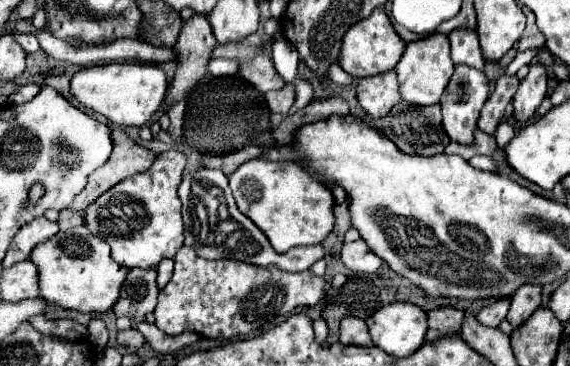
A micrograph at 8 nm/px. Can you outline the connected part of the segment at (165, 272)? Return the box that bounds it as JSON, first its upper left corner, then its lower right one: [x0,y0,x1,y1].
[157,258,173,288]

